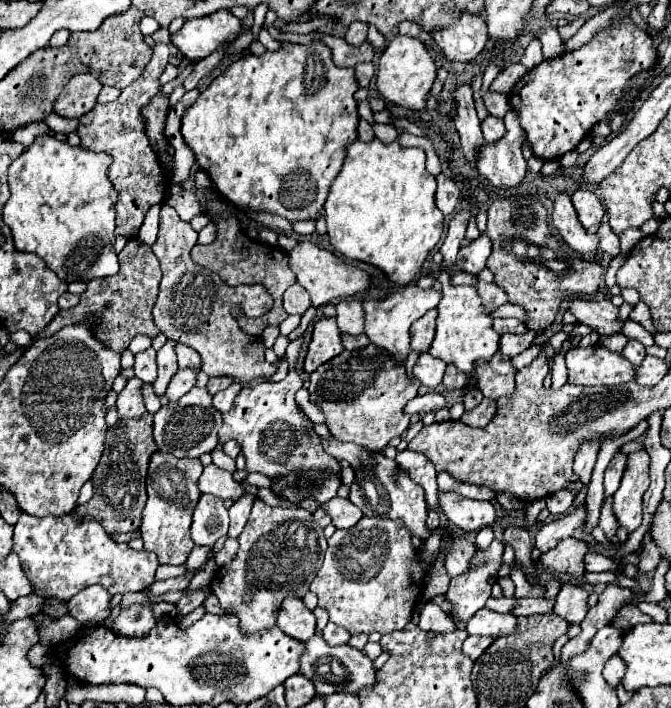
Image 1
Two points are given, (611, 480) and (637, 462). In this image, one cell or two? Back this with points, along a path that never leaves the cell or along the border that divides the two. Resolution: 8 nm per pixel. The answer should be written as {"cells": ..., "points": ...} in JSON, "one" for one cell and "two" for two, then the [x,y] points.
{"cells":"two","points":[[613,497],[614,493],[616,493],[616,491],[620,488],[621,478],[624,474],[624,469],[626,468],[627,455]]}

